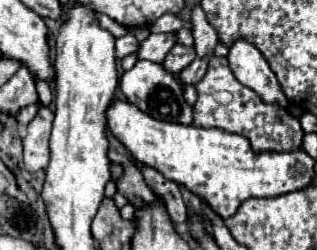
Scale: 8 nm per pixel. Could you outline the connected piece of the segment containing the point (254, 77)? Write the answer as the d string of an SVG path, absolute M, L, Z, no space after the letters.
M235 41L229 49L227 59L233 75L243 85L253 89L265 103L275 103L279 107L289 105L275 73L271 71L269 63L265 61L257 47L249 45L247 41Z

